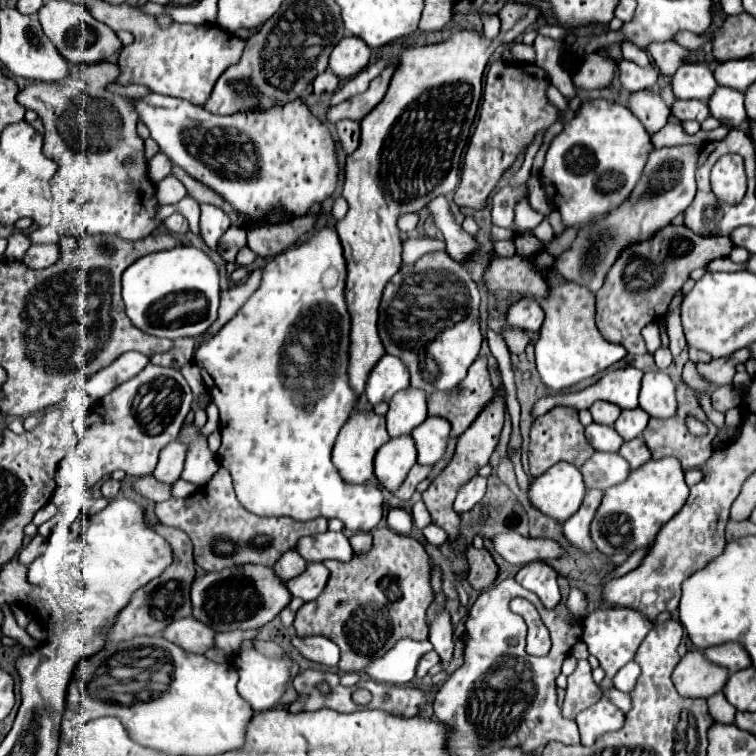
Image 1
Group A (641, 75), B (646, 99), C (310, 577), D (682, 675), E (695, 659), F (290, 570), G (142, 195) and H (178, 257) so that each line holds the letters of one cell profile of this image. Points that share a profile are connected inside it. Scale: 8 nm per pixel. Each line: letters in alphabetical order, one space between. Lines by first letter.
A
B
C
D E
F
G
H

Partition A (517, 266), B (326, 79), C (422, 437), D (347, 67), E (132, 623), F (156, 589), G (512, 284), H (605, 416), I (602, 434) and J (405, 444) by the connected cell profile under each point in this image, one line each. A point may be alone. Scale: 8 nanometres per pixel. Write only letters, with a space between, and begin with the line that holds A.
A G
B
C
D
E F
H
I
J

